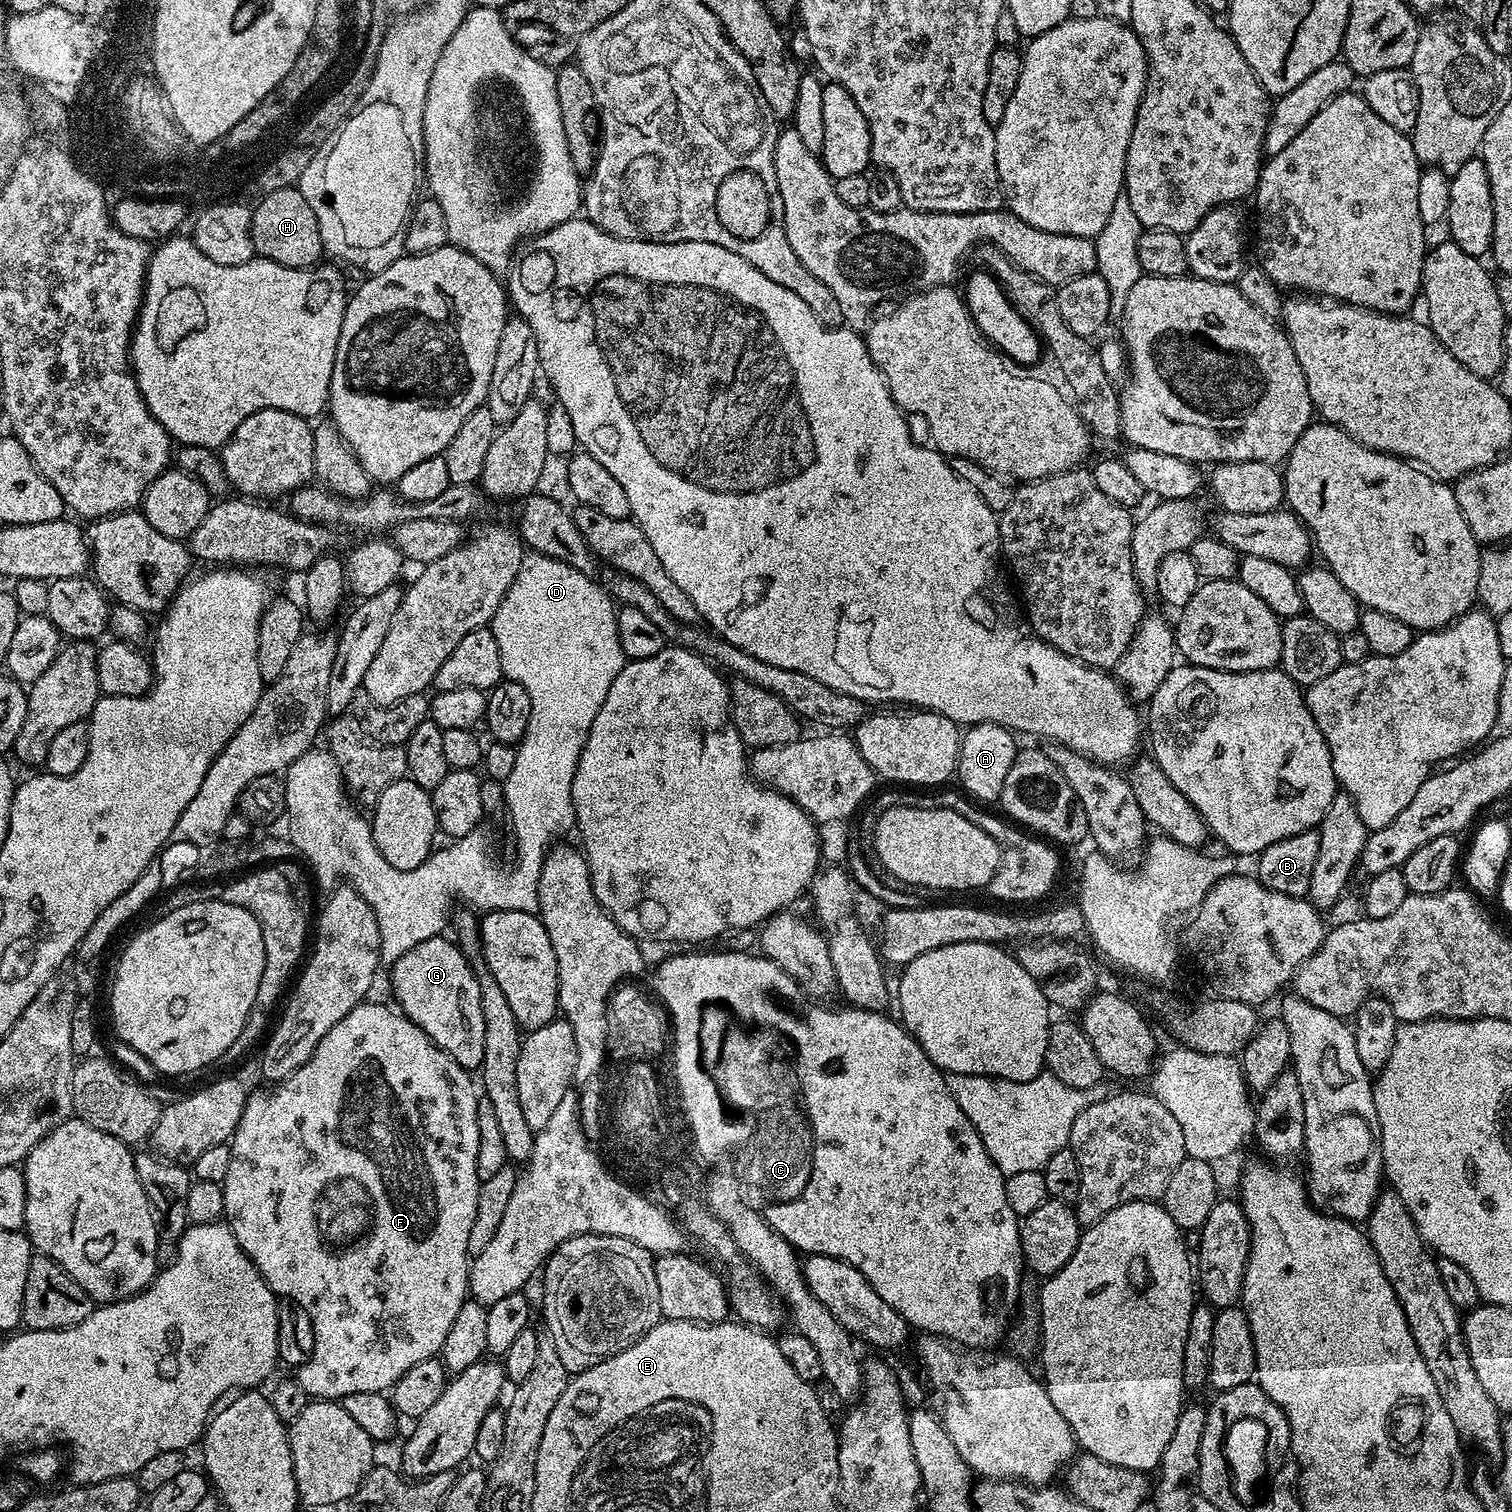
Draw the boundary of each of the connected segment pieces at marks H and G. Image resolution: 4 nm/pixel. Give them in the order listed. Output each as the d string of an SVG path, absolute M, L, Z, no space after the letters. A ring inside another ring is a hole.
M293 186L290 188L283 188L282 190L274 190L268 195L261 195L258 202L260 205L255 205L252 208L252 250L257 257L263 258L265 260L273 260L278 262L282 266L287 268L311 268L313 266L319 265L321 263L320 256L325 255L324 243L322 242L322 234L318 230L318 218L314 218L314 210L310 210L310 202L306 202L304 195L300 193L299 187Z
M438 935L426 942L418 942L414 950L406 950L406 954L391 965L392 992L403 1015L413 1020L462 1067L476 1070L482 1062L482 1046L486 1038L480 987L463 952L451 939L444 939L443 935Z

